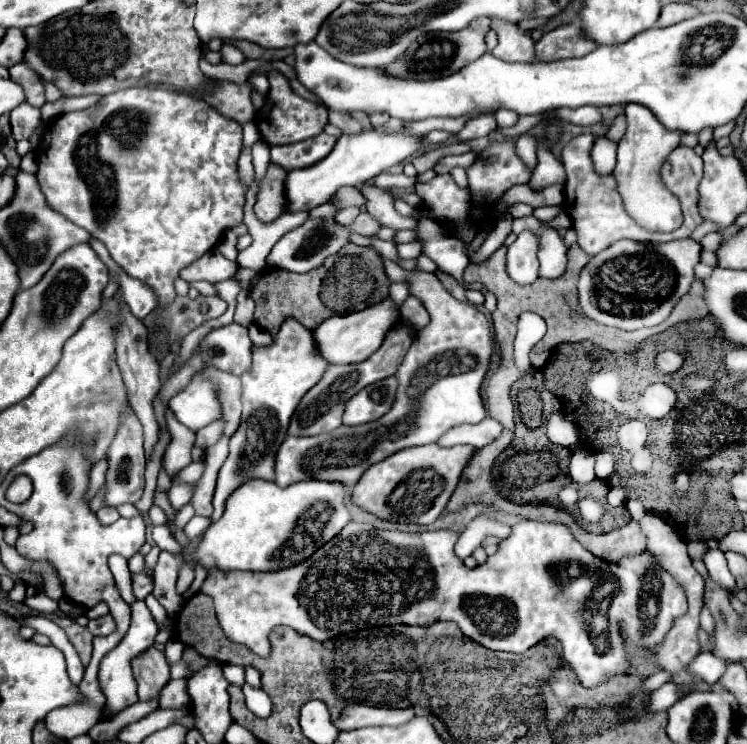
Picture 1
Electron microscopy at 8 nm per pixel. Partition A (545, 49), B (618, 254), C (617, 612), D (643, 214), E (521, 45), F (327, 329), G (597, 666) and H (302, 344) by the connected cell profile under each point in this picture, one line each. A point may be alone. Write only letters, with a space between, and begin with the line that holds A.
A
B
C G
D
E
F
H

